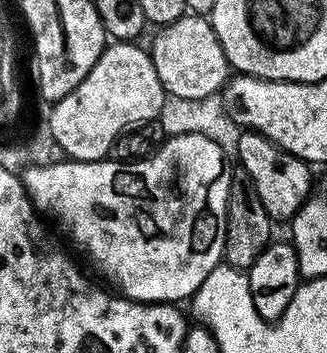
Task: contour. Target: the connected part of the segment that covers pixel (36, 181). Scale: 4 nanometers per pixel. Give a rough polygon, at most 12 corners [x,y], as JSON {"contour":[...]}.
{"contour":[[203,132],[22,170],[130,301],[223,261],[232,174]]}

